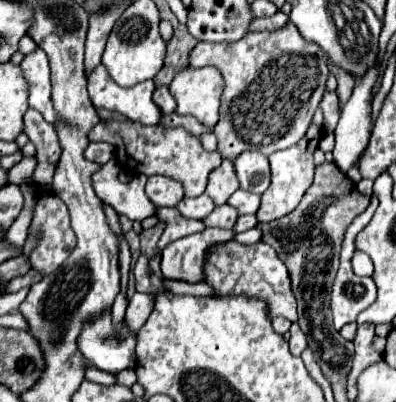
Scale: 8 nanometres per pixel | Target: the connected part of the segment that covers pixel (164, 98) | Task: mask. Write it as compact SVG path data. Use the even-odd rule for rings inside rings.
M156 87L156 91L154 91L154 103L160 107L162 115L168 115L168 113L172 113L176 109L176 101L170 95L168 87Z

